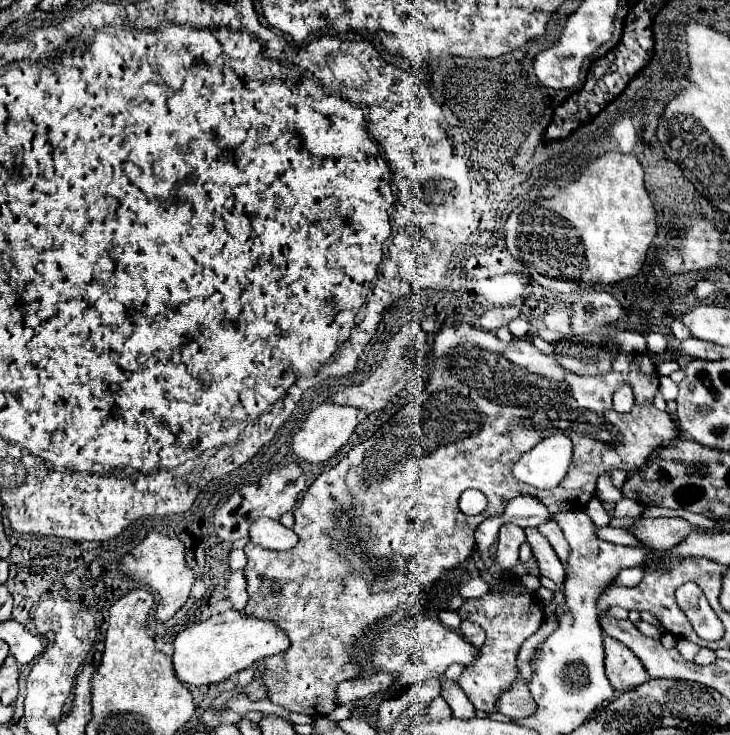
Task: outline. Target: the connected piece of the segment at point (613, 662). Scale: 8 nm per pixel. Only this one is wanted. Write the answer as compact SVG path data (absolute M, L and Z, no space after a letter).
M603 633L603 647L605 667L611 667L611 671L607 671L607 677L617 691L633 689L649 679L641 659L621 642Z

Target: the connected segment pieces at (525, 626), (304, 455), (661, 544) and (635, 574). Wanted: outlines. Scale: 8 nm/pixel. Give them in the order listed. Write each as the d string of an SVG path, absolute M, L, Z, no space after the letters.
M519 579L508 581L511 580L501 580L497 586L478 599L466 600L458 610L462 620L469 619L471 622L478 623L487 633L487 641L479 649L479 655L475 657L473 665L469 665L457 681L461 689L467 693L469 701L475 705L475 709L485 713L495 711L495 699L499 697L501 691L509 687L509 681L517 677L515 659L519 647L527 637L531 637L541 627L545 619L543 601L539 601L537 595L531 593Z
M331 401L321 403L317 409L313 409L305 421L305 425L299 429L299 433L293 437L293 453L307 463L323 463L327 461L339 447L343 447L347 443L347 439L351 437L355 425L357 425L357 417L359 417L359 409L347 407L347 405L335 405Z
M639 519L633 529L637 529L637 537L641 537L643 545L649 545L653 551L667 551L679 545L689 533L701 531L701 527L691 525L685 519Z
M641 567L637 569L623 569L623 573L619 573L617 577L617 585L638 585L643 579L645 571Z

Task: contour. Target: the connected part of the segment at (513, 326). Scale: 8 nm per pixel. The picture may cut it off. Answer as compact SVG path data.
M517 317L517 319L513 319L509 325L509 331L515 335L515 337L525 337L531 329L529 329L529 323L525 321L525 319L521 319L521 317Z

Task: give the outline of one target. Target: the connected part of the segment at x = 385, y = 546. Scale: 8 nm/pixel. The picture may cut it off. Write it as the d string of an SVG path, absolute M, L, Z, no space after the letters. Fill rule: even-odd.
M447 325L441 327L441 331L435 337L435 345L433 345L433 353L435 353L435 365L429 371L427 377L427 385L405 385L405 389L401 389L401 393L397 393L395 397L389 399L389 405L385 405L385 409L381 409L381 431L377 431L377 435L371 435L367 441L357 443L335 467L331 467L329 471L321 473L313 485L307 489L307 493L303 495L301 505L295 509L295 527L293 531L299 535L299 543L289 549L289 551L269 551L263 549L259 545L249 543L243 551L247 555L247 567L245 567L245 579L247 579L247 593L249 593L249 603L245 607L245 615L249 617L257 617L257 619L265 619L275 623L287 637L289 637L289 649L273 655L273 657L265 657L265 673L263 673L263 687L267 689L267 699L275 705L285 707L287 711L293 713L305 713L311 717L323 717L327 713L331 713L337 707L335 701L335 689L341 681L345 679L353 679L359 675L361 667L359 663L353 663L351 659L351 649L353 643L365 633L367 627L371 627L373 623L377 623L377 619L383 619L387 615L393 615L397 611L397 605L401 605L413 591L429 591L429 587L439 579L439 575L447 569L453 569L457 565L461 565L463 561L469 559L469 555L475 551L477 541L475 541L475 529L479 527L479 523L489 517L495 515L499 511L503 511L503 503L509 501L511 497L517 495L533 495L539 497L539 501L549 509L551 515L559 513L559 511L583 511L587 505L583 505L585 501L591 499L591 495L595 495L597 479L599 475L607 473L609 469L623 469L623 471L637 471L647 457L651 455L653 449L667 445L667 441L673 441L679 437L679 429L675 427L675 423L671 421L671 415L665 411L659 411L653 405L653 397L659 391L659 373L651 361L651 357L643 355L643 353L633 353L633 355L619 355L613 361L613 371L611 375L597 375L597 377L581 377L581 375L569 375L565 373L557 361L551 355L541 353L529 339L513 339L511 343L505 343L501 339L495 337L495 333L485 331L485 329L477 329L473 325ZM623 381L629 381L633 385L633 393L635 393L635 407L629 413L617 413L613 411L613 403L611 403L611 395L617 389L617 385L621 385ZM553 433L565 433L569 435L569 439L573 441L573 461L569 467L569 473L565 475L565 479L559 483L559 487L555 487L553 491L539 491L535 487L523 485L519 483L513 475L511 475L511 467L513 463L519 459L519 447L535 447L535 443L539 443L541 439L553 435ZM465 489L479 489L489 505L483 513L479 513L477 517L469 517L463 515L459 511L459 495ZM277 581L281 585L281 593L279 595L271 595L269 587L271 583Z

